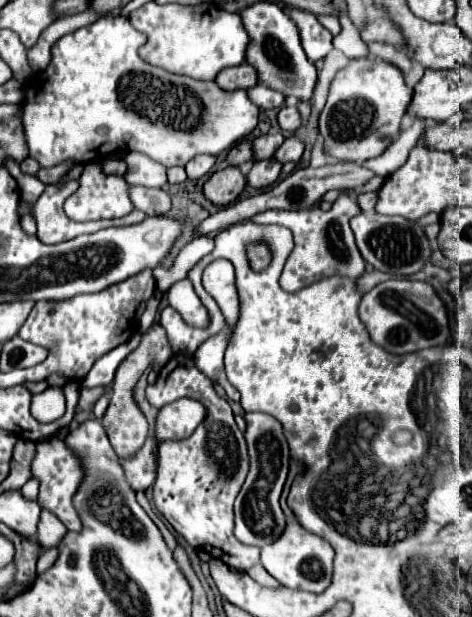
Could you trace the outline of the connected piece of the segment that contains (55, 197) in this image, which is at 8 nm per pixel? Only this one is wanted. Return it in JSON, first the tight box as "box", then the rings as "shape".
{"box":[31,180,147,244],"shape":[[[67,180],[67,182],[61,182],[61,184],[53,184],[53,186],[45,186],[43,194],[39,196],[39,200],[35,202],[31,214],[35,216],[35,222],[39,222],[39,234],[37,238],[43,242],[43,244],[59,244],[59,242],[65,242],[65,240],[71,240],[75,236],[81,236],[81,234],[91,234],[91,232],[97,232],[101,228],[107,228],[107,226],[131,226],[131,224],[139,224],[143,218],[147,218],[145,212],[141,210],[133,210],[131,214],[123,216],[123,218],[117,218],[117,220],[97,220],[97,222],[73,222],[65,216],[63,212],[63,202],[77,190],[77,180]]]}

